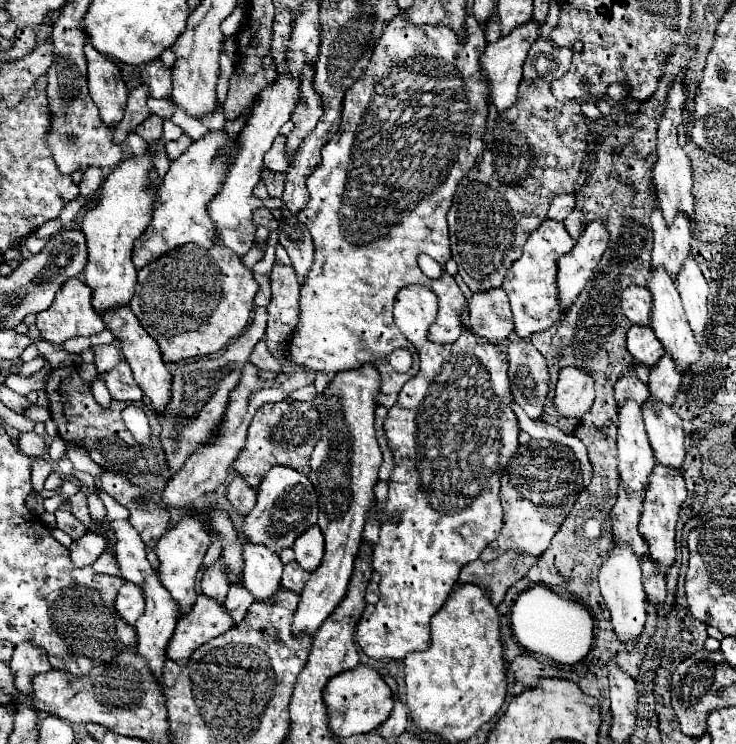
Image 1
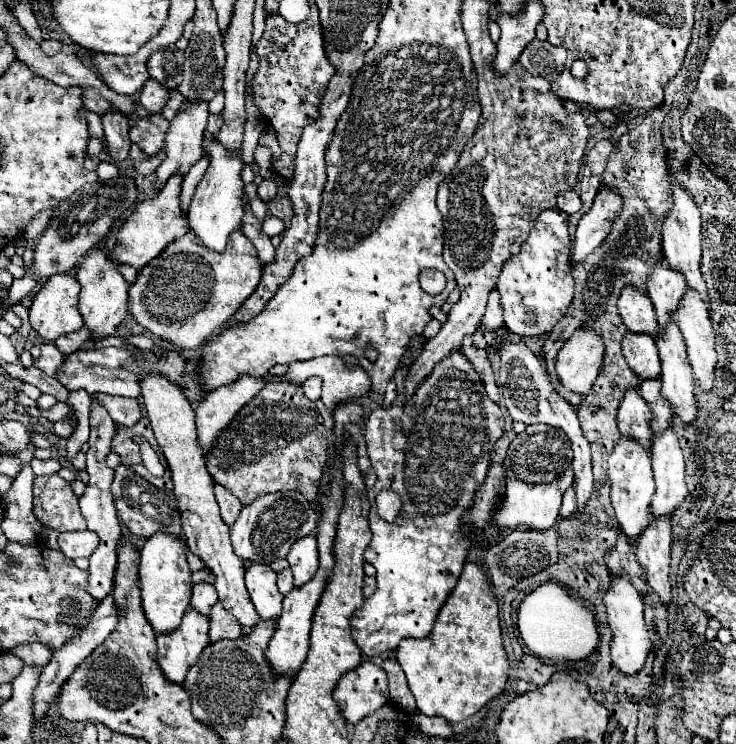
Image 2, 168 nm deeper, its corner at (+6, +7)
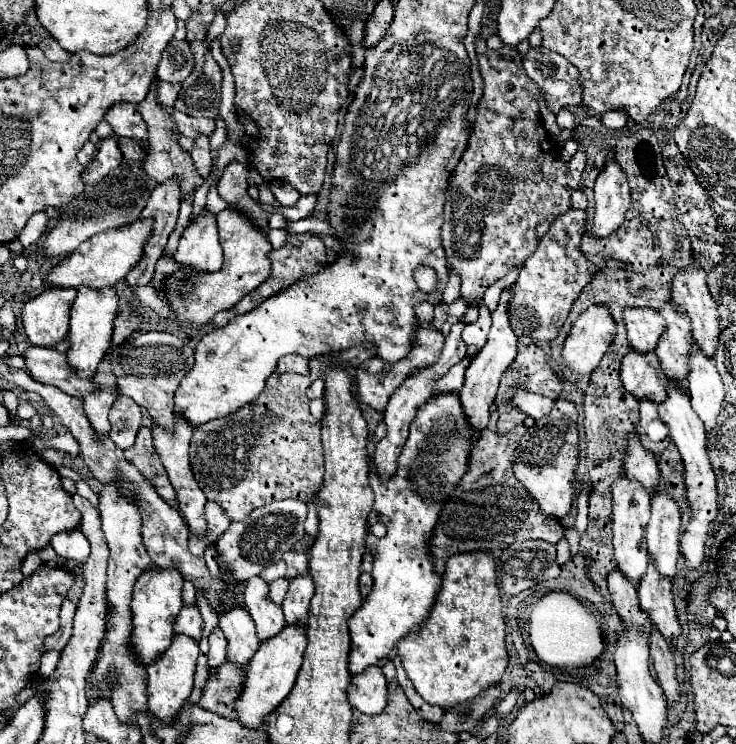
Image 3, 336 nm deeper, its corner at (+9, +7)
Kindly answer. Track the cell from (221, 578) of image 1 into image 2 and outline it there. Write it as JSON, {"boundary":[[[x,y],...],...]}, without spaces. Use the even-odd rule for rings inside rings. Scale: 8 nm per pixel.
{"boundary":[[[199,582],[193,586],[193,596],[191,596],[191,602],[189,602],[189,608],[203,614],[203,616],[209,616],[211,612],[211,606],[217,602],[217,592],[215,592],[215,586],[211,584],[205,584],[205,582]]]}

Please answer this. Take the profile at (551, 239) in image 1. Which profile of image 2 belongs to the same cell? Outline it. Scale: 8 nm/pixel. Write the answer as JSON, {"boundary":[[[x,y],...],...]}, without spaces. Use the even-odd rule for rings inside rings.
{"boundary":[[[545,210],[535,220],[535,226],[521,246],[521,252],[507,260],[497,282],[501,294],[501,306],[505,312],[505,326],[509,332],[519,336],[541,336],[549,334],[553,326],[563,318],[567,306],[573,300],[575,280],[571,274],[569,260],[569,216],[563,210]]]}

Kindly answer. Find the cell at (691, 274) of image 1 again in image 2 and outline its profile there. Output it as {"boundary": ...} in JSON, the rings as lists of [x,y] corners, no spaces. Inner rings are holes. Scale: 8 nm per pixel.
{"boundary":[[[689,288],[685,292],[685,296],[683,296],[683,300],[675,312],[675,322],[681,328],[681,334],[683,334],[683,340],[687,346],[687,358],[689,358],[689,364],[693,368],[693,376],[695,376],[697,386],[703,392],[711,392],[715,388],[715,368],[717,368],[715,332],[713,332],[713,326],[709,320],[709,312],[707,312],[703,300],[699,298],[699,294],[695,294],[695,290]]]}

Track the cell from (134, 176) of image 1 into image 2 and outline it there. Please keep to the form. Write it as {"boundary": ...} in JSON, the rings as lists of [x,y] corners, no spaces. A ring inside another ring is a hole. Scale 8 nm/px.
{"boundary":[[[95,248],[81,264],[77,280],[81,284],[79,294],[79,312],[83,316],[85,328],[91,330],[91,340],[103,340],[107,336],[115,334],[115,328],[123,322],[127,316],[127,288],[129,284],[119,274],[115,264],[107,258],[107,252],[101,248]]]}

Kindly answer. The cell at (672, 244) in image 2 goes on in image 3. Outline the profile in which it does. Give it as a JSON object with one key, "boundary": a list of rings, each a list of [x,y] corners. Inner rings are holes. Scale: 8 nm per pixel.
{"boundary":[[[692,258],[692,264],[686,270],[678,270],[672,280],[672,302],[690,316],[692,336],[704,354],[714,356],[720,324],[718,314],[712,312],[712,296],[706,286],[706,272],[700,262]]]}

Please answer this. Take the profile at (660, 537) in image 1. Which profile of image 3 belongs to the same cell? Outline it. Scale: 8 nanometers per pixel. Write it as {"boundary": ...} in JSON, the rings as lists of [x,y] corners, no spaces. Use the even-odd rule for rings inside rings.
{"boundary":[[[650,558],[648,570],[638,584],[638,600],[642,610],[648,612],[650,620],[660,628],[664,638],[672,642],[680,634],[680,624],[676,618],[670,586],[672,580],[668,580],[668,576],[662,576]]]}

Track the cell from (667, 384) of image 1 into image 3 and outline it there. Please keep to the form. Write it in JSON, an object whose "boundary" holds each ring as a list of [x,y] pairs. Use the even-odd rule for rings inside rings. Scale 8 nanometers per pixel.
{"boundary":[[[648,398],[640,400],[639,414],[637,434],[640,436],[640,442],[644,442],[644,448],[652,450],[656,456],[662,454],[670,439],[667,426],[658,416],[657,404]]]}

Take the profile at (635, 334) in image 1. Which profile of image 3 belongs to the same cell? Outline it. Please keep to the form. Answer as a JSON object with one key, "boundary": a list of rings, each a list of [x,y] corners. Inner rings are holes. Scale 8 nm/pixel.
{"boundary":[[[630,350],[628,354],[624,354],[620,364],[620,376],[624,388],[636,398],[652,398],[652,402],[664,400],[666,376],[654,352]]]}

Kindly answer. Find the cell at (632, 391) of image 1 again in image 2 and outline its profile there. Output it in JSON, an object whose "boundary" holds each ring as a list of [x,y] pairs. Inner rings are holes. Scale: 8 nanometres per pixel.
{"boundary":[[[635,388],[627,390],[617,412],[617,426],[621,434],[631,434],[631,438],[635,438],[645,450],[651,448],[651,438],[653,438],[649,418],[651,410],[647,402],[639,396]]]}

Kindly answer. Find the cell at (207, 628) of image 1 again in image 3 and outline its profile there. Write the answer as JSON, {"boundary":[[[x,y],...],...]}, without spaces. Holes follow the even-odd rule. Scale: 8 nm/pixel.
{"boundary":[[[176,634],[172,638],[172,646],[158,656],[150,666],[146,666],[148,672],[148,710],[156,714],[162,722],[170,722],[172,716],[178,714],[178,708],[188,696],[192,694],[194,684],[194,670],[198,660],[198,642],[192,640],[186,634]]]}

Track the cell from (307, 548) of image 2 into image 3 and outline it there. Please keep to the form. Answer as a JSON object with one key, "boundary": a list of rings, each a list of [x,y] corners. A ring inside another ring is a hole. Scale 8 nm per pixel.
{"boundary":[[[304,572],[296,578],[290,578],[290,588],[288,588],[286,598],[282,602],[286,622],[306,624],[312,594],[314,594],[314,582],[312,582],[310,572]]]}

